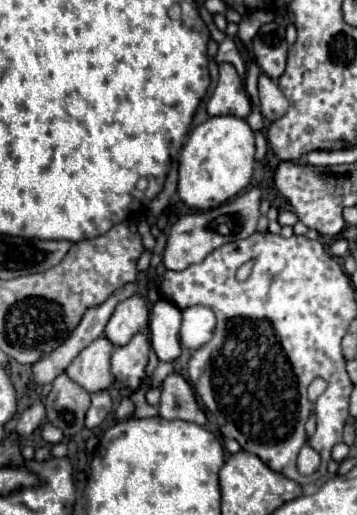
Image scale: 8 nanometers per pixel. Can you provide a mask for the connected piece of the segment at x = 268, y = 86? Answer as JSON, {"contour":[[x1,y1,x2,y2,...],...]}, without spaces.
{"contour":[[265,73,259,75,259,101,261,101,261,113,267,121,275,121,285,115,289,103,283,97,281,89,277,87,277,81,267,77]]}

